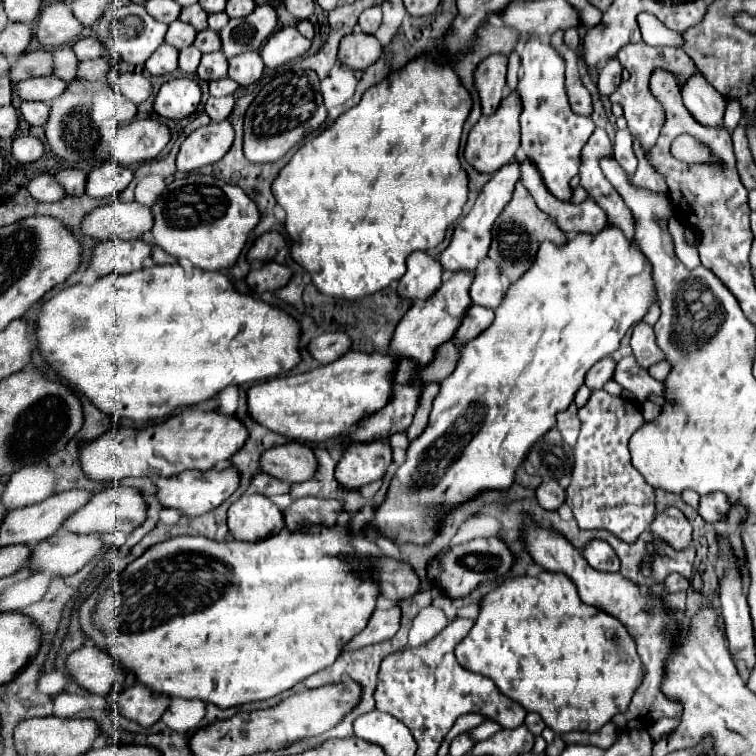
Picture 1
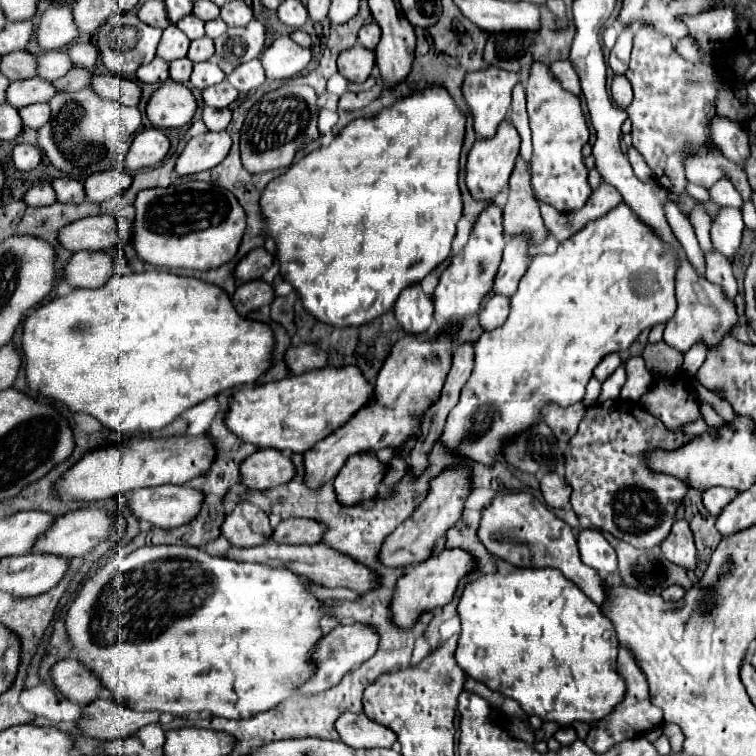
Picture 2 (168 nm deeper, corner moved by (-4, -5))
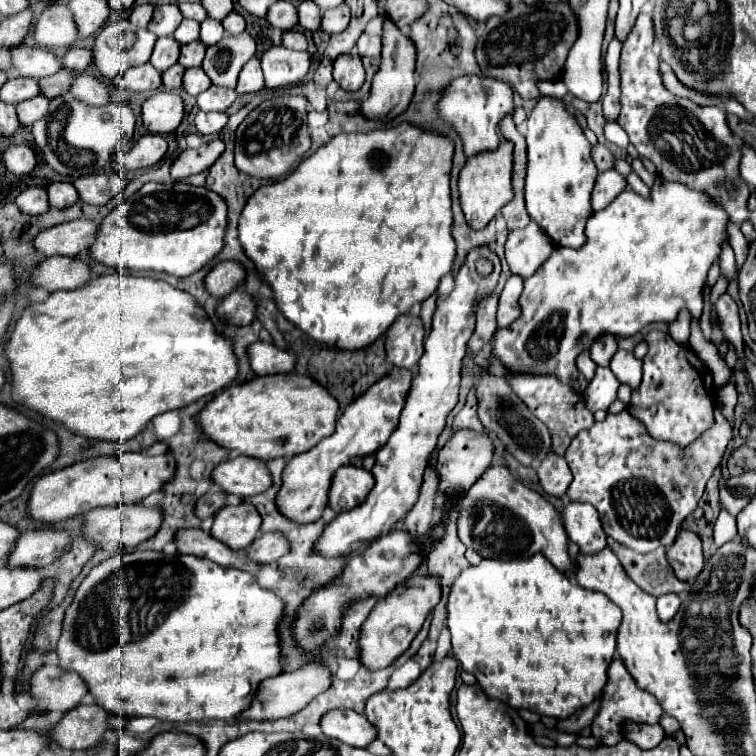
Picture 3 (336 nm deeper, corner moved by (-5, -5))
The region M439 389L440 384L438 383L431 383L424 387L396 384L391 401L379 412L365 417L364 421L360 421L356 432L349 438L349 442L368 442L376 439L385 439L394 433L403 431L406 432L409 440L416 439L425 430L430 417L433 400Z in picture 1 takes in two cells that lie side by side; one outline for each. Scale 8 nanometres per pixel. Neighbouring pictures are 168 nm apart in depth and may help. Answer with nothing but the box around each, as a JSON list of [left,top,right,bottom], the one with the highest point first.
[[406,383,440,440],[349,384,422,442]]

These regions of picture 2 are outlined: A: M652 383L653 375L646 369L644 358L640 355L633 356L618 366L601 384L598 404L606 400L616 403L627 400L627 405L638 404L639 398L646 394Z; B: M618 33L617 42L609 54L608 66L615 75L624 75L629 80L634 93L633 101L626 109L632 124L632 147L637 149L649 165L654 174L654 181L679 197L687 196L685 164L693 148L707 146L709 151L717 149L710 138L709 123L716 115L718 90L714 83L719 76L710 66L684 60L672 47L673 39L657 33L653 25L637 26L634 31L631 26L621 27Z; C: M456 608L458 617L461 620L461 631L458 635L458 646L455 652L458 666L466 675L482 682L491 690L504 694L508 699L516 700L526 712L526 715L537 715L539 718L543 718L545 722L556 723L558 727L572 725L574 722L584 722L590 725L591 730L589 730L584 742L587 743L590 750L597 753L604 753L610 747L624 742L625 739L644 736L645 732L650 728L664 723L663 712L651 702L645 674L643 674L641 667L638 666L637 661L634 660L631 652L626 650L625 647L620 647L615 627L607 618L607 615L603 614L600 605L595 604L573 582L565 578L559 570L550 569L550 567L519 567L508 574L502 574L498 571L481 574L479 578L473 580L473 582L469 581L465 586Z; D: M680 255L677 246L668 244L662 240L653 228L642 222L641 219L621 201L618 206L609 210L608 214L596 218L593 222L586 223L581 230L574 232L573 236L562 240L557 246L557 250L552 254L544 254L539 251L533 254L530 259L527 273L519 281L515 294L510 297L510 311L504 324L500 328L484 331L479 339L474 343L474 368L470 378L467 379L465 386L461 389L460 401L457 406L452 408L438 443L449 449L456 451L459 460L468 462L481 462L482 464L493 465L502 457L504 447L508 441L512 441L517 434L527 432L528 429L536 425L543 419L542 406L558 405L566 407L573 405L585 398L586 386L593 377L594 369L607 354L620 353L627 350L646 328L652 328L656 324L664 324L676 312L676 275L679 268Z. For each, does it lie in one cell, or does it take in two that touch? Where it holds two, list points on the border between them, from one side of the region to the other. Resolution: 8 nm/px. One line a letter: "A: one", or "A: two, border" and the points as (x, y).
A: two, border (622, 365), (625, 380), (620, 387), (620, 399)
B: two, border (634, 31), (628, 66), (623, 72), (624, 74)
C: two, border (620, 647), (617, 650), (615, 667), (624, 682), (624, 695), (605, 717), (590, 725)
D: one

